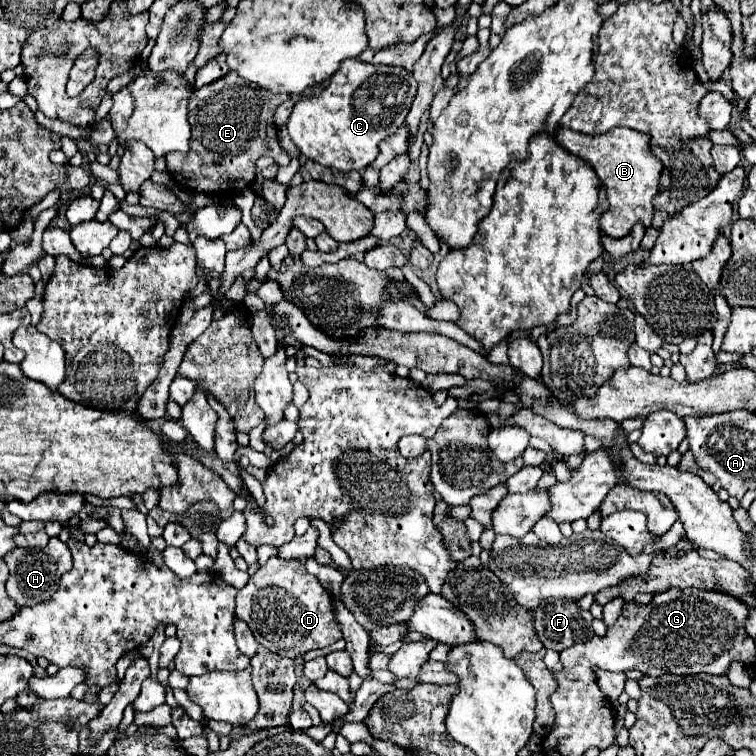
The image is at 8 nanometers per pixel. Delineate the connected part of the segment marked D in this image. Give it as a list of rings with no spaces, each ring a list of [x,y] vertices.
[[[273,556],[260,566],[236,594],[236,616],[248,624],[254,638],[264,648],[292,660],[308,650],[326,648],[342,638],[340,624],[334,618],[332,596],[298,560]]]

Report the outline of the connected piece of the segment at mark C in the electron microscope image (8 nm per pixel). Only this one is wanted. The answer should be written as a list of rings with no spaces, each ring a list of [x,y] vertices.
[[[358,58],[344,60],[320,96],[298,100],[288,120],[288,134],[300,154],[340,172],[364,170],[378,156],[378,142],[404,122],[416,96],[412,72],[398,66],[374,66]]]

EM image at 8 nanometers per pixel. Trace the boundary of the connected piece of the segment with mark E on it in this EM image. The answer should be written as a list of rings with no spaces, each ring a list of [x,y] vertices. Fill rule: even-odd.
[[[230,72],[228,76],[198,88],[192,92],[188,108],[190,108],[190,124],[192,124],[192,138],[190,138],[190,152],[188,154],[166,154],[168,162],[168,172],[172,178],[182,186],[192,192],[210,192],[216,196],[232,196],[242,192],[244,188],[250,188],[254,182],[254,168],[256,160],[260,156],[270,156],[274,162],[280,162],[280,166],[288,166],[290,156],[286,150],[280,148],[278,144],[278,130],[274,124],[274,110],[288,100],[284,94],[272,94],[256,84],[248,84],[246,80],[240,80],[236,72]],[[214,160],[220,160],[220,164],[214,164]]]

